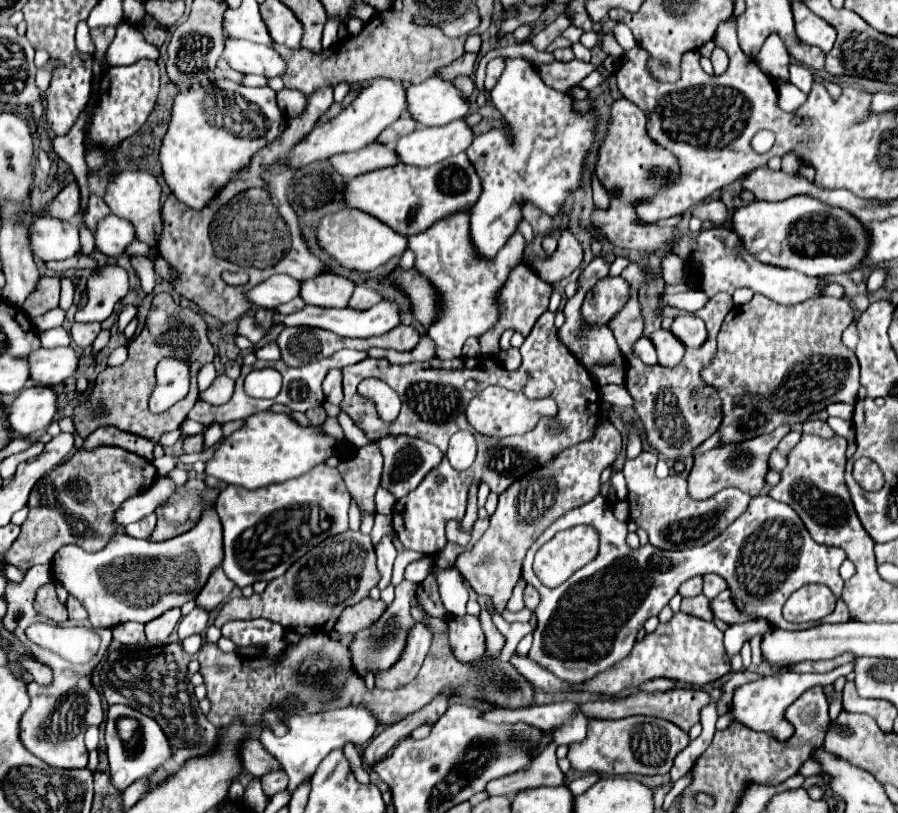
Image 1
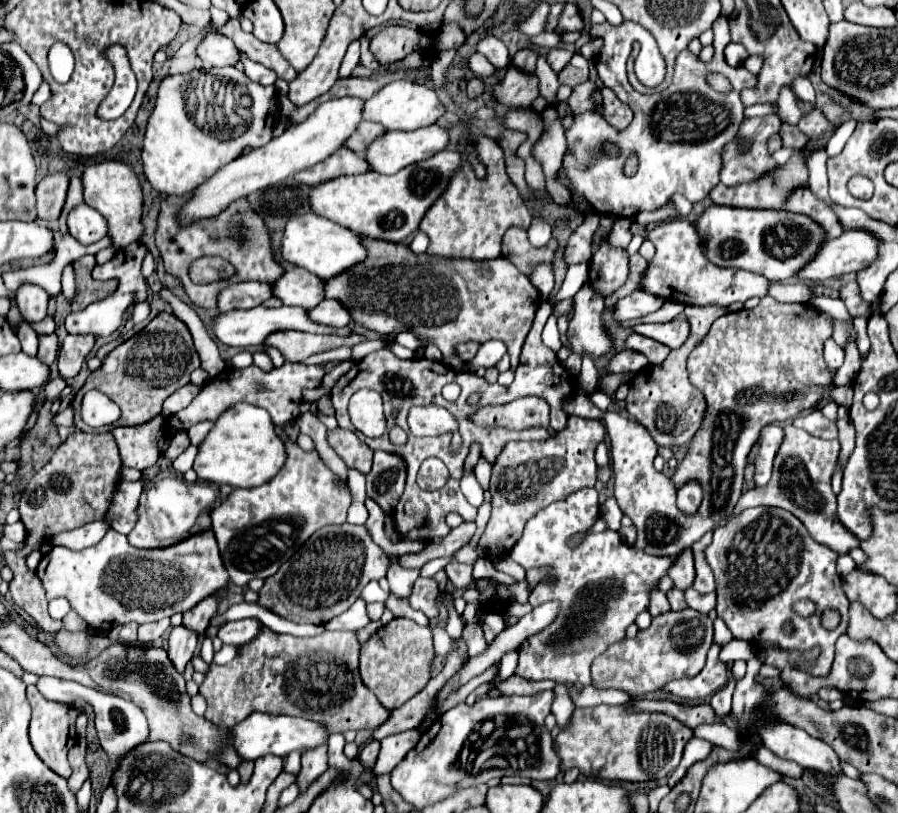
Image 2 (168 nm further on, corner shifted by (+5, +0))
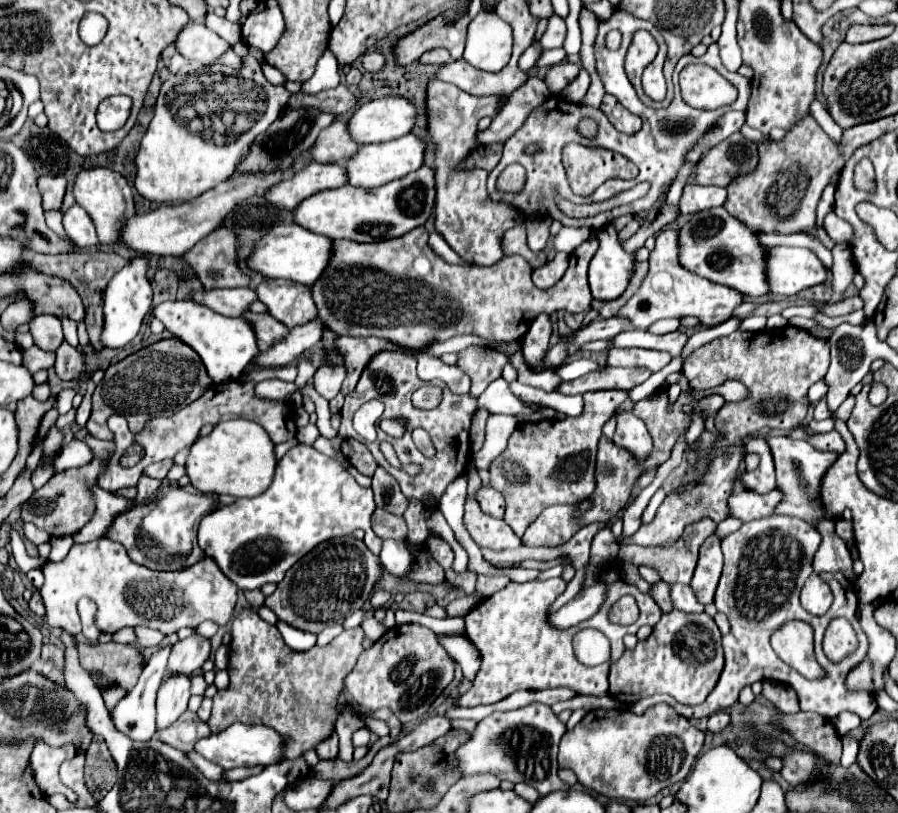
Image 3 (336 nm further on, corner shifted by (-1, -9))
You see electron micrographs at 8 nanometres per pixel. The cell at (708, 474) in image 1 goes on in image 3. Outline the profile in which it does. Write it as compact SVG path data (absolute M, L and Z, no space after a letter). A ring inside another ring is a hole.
M705 517L705 519L699 519L697 523L691 523L689 527L685 527L681 539L669 547L643 547L638 545L621 546L619 556L625 562L633 563L637 566L646 565L653 567L653 569L657 569L659 575L661 575L661 579L663 579L665 583L669 583L669 585L673 585L673 583L689 585L689 583L691 583L691 577L693 577L693 571L695 571L695 565L697 565L699 547L701 547L701 543L703 543L709 535L715 533L715 527L717 527L717 525L715 525L709 517Z

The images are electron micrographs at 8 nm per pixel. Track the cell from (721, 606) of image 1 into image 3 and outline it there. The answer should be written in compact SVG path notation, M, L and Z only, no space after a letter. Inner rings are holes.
M671 585L671 599L673 599L675 609L679 609L679 611L687 611L687 613L705 611L705 605L699 603L699 599L695 597L695 593L689 585Z

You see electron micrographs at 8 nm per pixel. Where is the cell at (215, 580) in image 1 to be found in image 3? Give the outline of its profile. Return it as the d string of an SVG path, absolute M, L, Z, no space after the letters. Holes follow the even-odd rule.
M193 631L191 637L177 641L173 645L169 665L167 665L167 675L173 675L173 673L193 675L209 659L209 653L211 653L209 639L205 639L197 631Z

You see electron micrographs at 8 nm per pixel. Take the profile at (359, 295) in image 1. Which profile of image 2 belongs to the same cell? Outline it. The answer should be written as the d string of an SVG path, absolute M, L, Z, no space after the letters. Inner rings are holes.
M331 300L319 302L319 306L309 310L307 316L315 324L325 324L325 326L333 326L333 328L347 326L351 322L351 316L347 314L347 310L343 310L343 306L339 306L339 302L331 302Z

